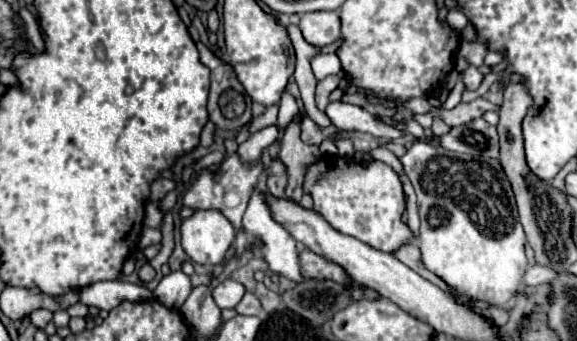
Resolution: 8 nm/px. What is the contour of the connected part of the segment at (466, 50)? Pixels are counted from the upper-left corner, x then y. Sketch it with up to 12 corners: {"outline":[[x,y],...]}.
{"outline":[[461,41],[457,57],[481,67],[489,43]]}

